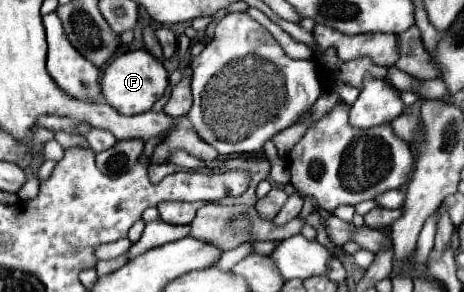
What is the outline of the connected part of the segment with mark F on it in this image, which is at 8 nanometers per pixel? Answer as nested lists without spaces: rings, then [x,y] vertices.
[[[128,50],[126,54],[116,56],[102,74],[102,92],[110,106],[114,106],[120,114],[132,116],[148,112],[154,102],[164,94],[168,86],[168,72],[158,58],[154,58],[148,50]]]

